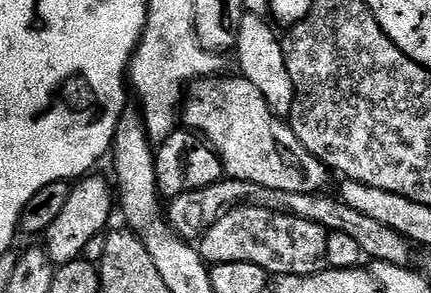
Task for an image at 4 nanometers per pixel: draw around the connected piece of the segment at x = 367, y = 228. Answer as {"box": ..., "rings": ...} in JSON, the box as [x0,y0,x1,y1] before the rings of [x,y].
{"box":[165,179,413,265],"rings":[[[222,179],[215,185],[206,186],[204,189],[188,189],[169,201],[165,209],[165,220],[171,226],[176,237],[191,243],[202,238],[213,223],[217,223],[219,216],[228,209],[236,208],[244,203],[256,205],[258,209],[269,209],[277,213],[289,213],[293,217],[300,217],[327,233],[344,233],[349,239],[357,242],[357,247],[371,260],[384,261],[387,265],[403,265],[407,256],[413,252],[410,241],[406,241],[395,231],[381,227],[381,223],[374,222],[367,215],[353,211],[344,205],[338,198],[323,197],[327,195],[314,195],[312,193],[290,193],[289,191],[273,191],[269,187],[257,187],[257,183],[245,183]]]}

